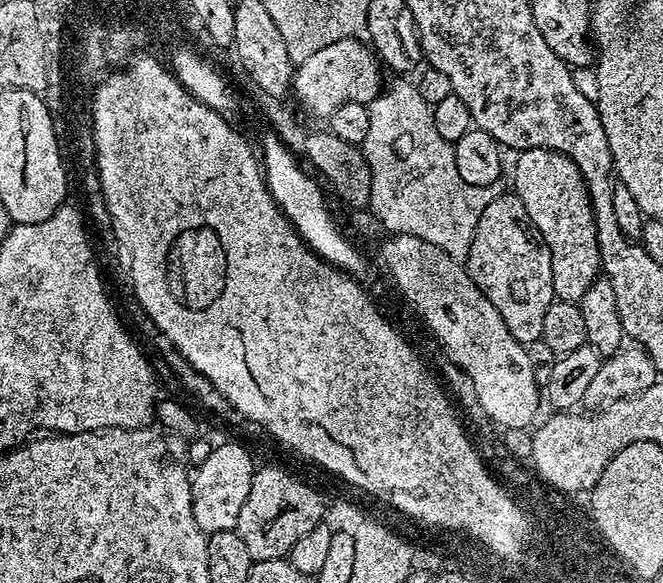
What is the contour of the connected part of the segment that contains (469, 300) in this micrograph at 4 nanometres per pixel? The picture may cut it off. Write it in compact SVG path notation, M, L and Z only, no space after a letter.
M396 234L391 240L392 257L388 264L392 267L393 282L400 287L401 294L424 315L429 330L440 339L441 346L452 355L453 362L472 379L481 410L494 423L500 424L501 429L528 428L540 408L540 400L542 404L542 388L537 381L536 370L532 366L527 347L520 344L514 334L510 334L506 322L502 322L502 314L498 314L498 310L494 310L482 290L478 290L467 267L461 261L450 258L450 254L422 238Z

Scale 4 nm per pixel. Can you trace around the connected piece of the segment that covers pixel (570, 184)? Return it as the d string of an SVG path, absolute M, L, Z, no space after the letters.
M526 148L517 156L520 157L512 172L514 191L552 255L555 299L578 302L602 272L588 186L578 166L566 154L549 148Z

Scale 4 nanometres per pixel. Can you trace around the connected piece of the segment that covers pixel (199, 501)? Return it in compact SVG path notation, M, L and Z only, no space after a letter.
M217 443L210 458L194 468L194 475L191 477L192 505L195 521L203 532L211 534L235 529L238 514L242 514L242 506L246 506L246 498L250 495L252 480L257 471L258 464L252 461L244 444Z

